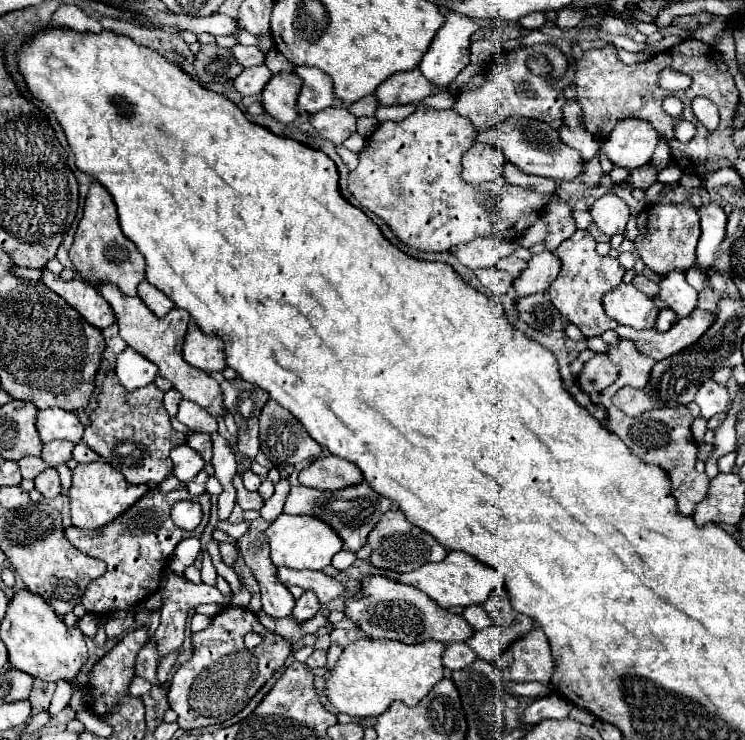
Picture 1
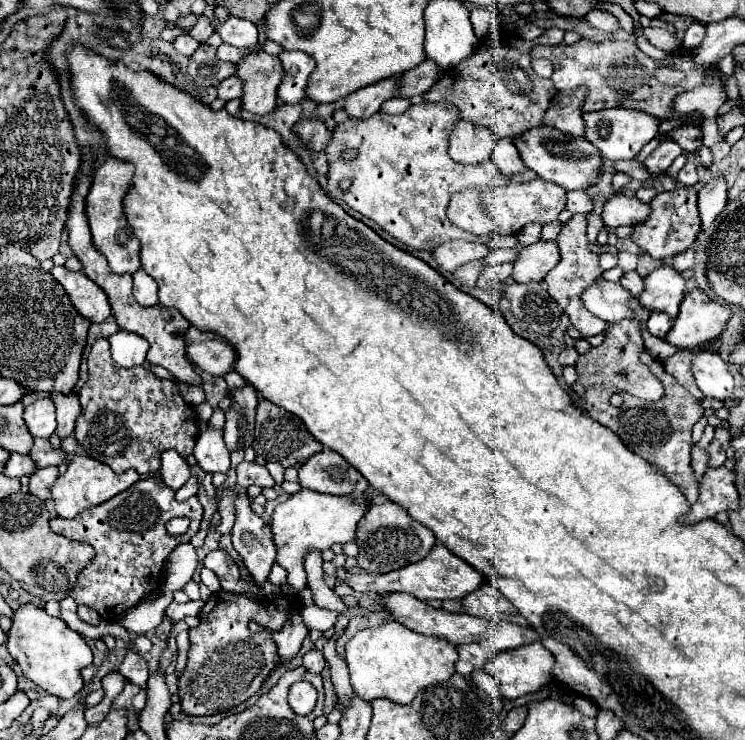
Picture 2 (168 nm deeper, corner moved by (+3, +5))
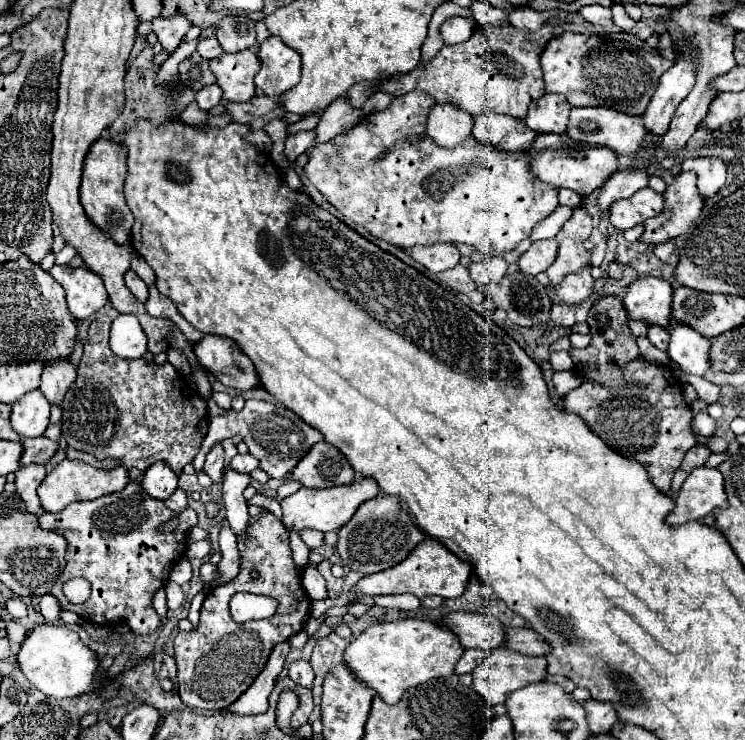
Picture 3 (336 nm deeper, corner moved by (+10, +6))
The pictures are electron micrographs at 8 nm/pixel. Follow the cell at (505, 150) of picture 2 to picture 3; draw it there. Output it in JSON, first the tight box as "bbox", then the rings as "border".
{"bbox":[472,113,536,151],"border":[[[480,113],[480,117],[474,117],[472,135],[508,151],[524,151],[536,139],[536,131],[528,129],[524,121],[504,117],[502,113]]]}

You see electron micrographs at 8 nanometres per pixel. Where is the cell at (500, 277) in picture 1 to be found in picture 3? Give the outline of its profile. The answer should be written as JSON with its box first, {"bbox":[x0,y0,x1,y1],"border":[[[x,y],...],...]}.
{"bbox":[468,257,508,287],"border":[[[486,257],[468,267],[470,277],[478,287],[486,287],[492,281],[500,281],[506,269],[508,269],[508,263],[504,261],[504,257]]]}

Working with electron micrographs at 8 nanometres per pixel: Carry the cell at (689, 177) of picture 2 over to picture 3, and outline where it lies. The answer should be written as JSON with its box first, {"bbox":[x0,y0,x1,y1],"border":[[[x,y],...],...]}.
{"bbox":[684,157,726,199],"border":[[[698,157],[686,159],[684,171],[694,171],[698,175],[698,189],[708,199],[726,185],[726,165],[720,157]]]}

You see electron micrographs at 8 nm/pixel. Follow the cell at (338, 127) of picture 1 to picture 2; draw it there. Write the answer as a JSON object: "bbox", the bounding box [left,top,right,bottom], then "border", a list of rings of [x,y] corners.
{"bbox":[295,118,331,152],"border":[[[303,118],[297,122],[295,130],[301,134],[303,140],[307,140],[307,144],[319,152],[325,150],[327,142],[331,142],[331,130],[325,126],[323,120],[319,118]]]}

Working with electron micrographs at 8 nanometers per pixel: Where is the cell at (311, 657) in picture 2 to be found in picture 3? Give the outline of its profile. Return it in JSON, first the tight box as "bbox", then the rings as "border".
{"bbox":[288,661,314,687],"border":[[[296,661],[296,663],[292,663],[292,665],[290,665],[288,677],[290,677],[296,685],[312,687],[314,671],[312,671],[312,667],[310,667],[310,663],[308,663],[308,661]]]}

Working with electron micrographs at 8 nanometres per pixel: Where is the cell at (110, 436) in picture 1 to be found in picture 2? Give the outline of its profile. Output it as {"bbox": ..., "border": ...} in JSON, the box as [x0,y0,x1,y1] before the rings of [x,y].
{"bbox":[75,338,199,476],"border":[[[105,338],[93,344],[87,364],[89,380],[79,392],[81,416],[75,426],[75,440],[87,456],[105,462],[117,474],[133,468],[141,476],[151,476],[161,466],[163,450],[173,448],[185,458],[193,452],[199,436],[195,414],[179,396],[173,380],[161,380],[145,366],[119,368],[109,354],[109,342]]]}

